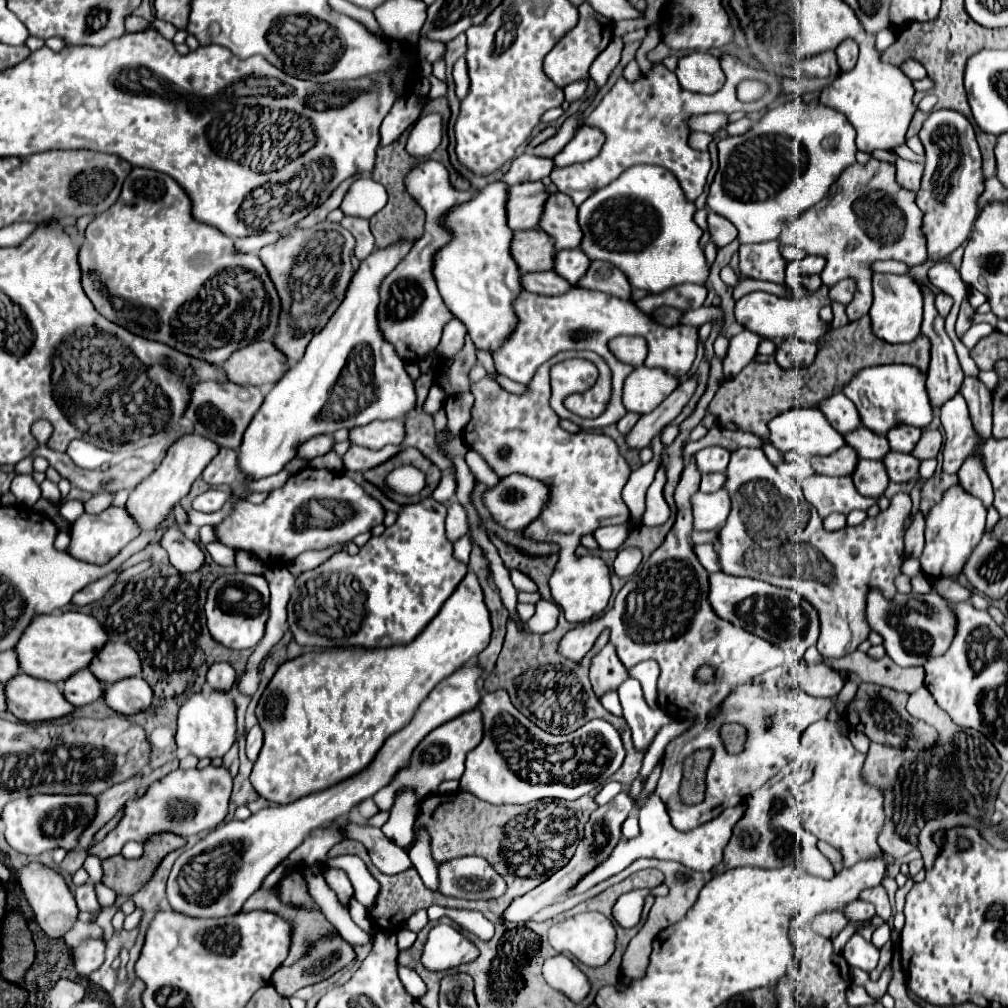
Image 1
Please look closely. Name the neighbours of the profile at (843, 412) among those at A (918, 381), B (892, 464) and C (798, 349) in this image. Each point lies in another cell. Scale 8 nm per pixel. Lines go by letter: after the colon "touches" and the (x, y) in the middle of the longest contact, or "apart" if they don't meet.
A: touches (855, 406)
B: apart
C: apart

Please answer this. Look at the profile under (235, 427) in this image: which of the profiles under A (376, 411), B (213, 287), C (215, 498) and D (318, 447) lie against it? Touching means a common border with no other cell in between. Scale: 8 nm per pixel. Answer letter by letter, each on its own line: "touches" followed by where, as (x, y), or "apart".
A: touches (250, 421)
B: touches (246, 385)
C: apart
D: apart

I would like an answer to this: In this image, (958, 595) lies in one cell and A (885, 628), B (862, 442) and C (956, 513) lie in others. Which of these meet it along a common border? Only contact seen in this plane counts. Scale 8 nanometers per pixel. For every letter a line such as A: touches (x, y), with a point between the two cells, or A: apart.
A: touches (942, 596)
B: apart
C: touches (941, 576)

